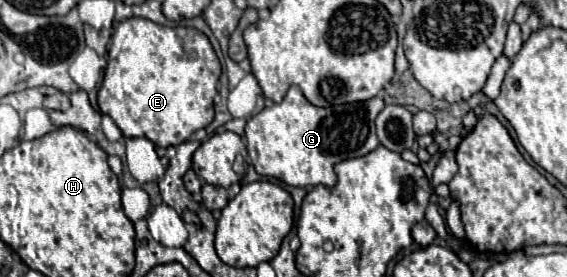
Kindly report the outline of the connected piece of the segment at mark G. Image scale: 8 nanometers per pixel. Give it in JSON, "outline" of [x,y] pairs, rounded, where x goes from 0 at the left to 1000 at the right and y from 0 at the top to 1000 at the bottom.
{"outline":[[[513,310],[499,368],[481,375],[474,390],[464,390],[457,412],[443,419],[432,455],[432,505],[436,505],[436,542],[439,570],[460,635],[489,643],[499,650],[510,671],[559,671],[570,664],[577,679],[587,679],[594,664],[594,635],[587,621],[587,599],[612,578],[612,570],[630,570],[644,563],[654,542],[668,527],[668,505],[661,491],[661,419],[675,397],[679,368],[661,347],[644,368],[626,368],[626,375],[605,375],[591,390],[559,390],[552,383],[527,318]]]}

